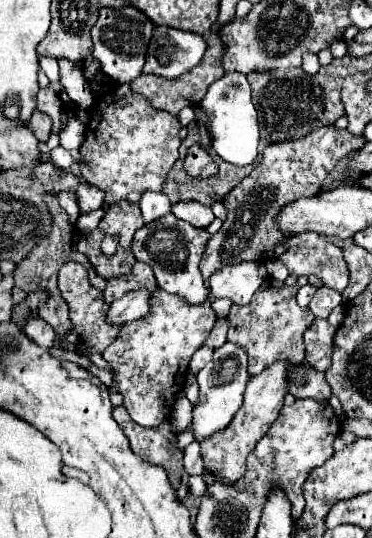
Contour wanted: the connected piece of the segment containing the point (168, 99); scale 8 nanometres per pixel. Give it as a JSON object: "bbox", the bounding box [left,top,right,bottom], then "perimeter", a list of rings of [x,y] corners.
{"bbox":[130,30,224,114],"perimeter":[[[212,30],[210,38],[208,38],[208,50],[200,62],[200,66],[194,66],[192,70],[188,70],[188,74],[182,74],[180,78],[174,78],[174,80],[166,80],[166,78],[160,78],[160,76],[148,76],[148,74],[142,74],[138,76],[132,84],[130,84],[130,90],[134,94],[140,94],[144,98],[148,98],[148,104],[156,110],[166,110],[170,114],[178,114],[184,106],[188,104],[198,104],[208,86],[212,82],[216,82],[222,74],[224,74],[224,68],[222,68],[222,54],[224,54],[224,42],[220,38],[220,32],[218,30]]]}

